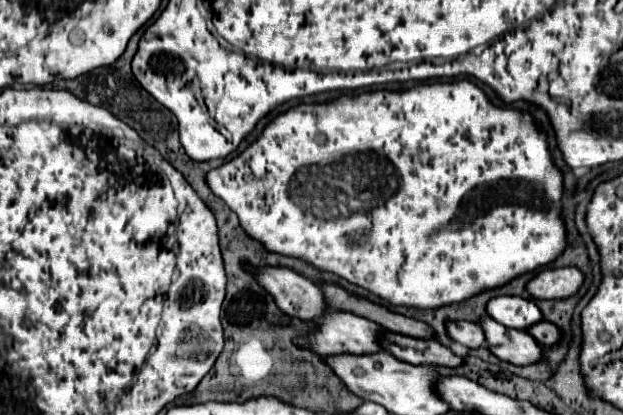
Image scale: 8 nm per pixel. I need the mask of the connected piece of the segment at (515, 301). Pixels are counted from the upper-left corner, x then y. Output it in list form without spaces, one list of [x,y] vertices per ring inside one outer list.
[[[495,296],[487,302],[487,314],[507,328],[529,328],[541,320],[541,312],[531,298]]]

